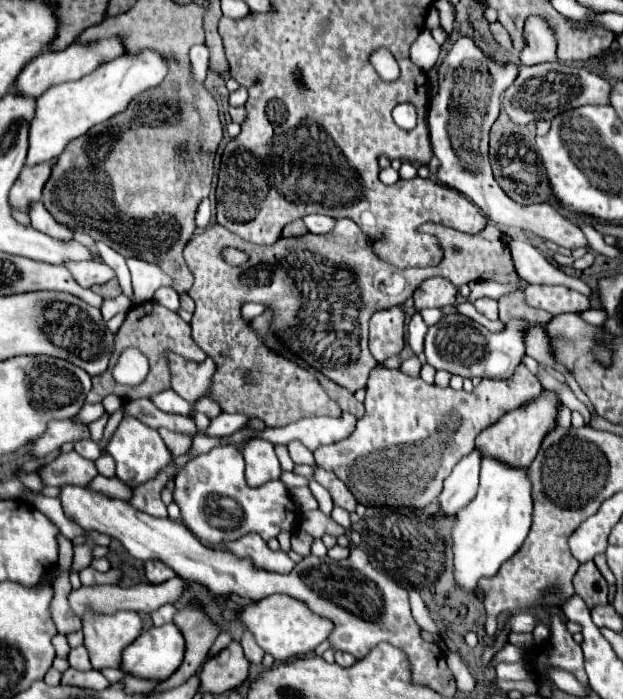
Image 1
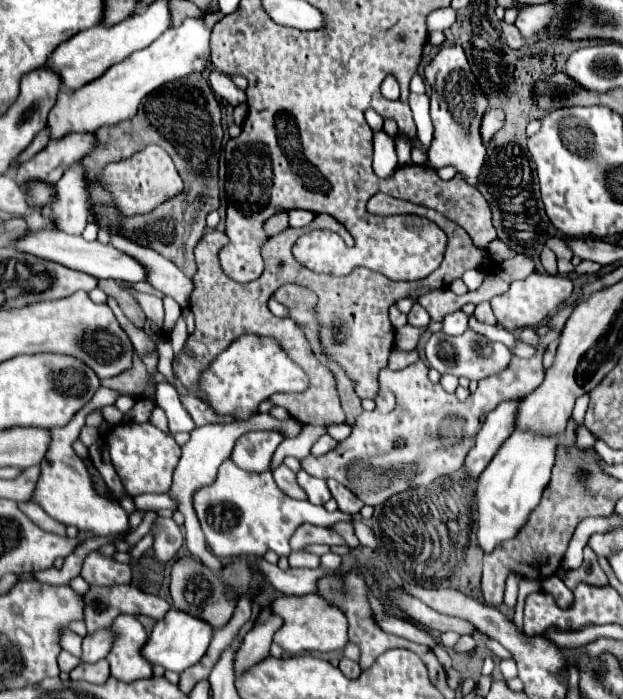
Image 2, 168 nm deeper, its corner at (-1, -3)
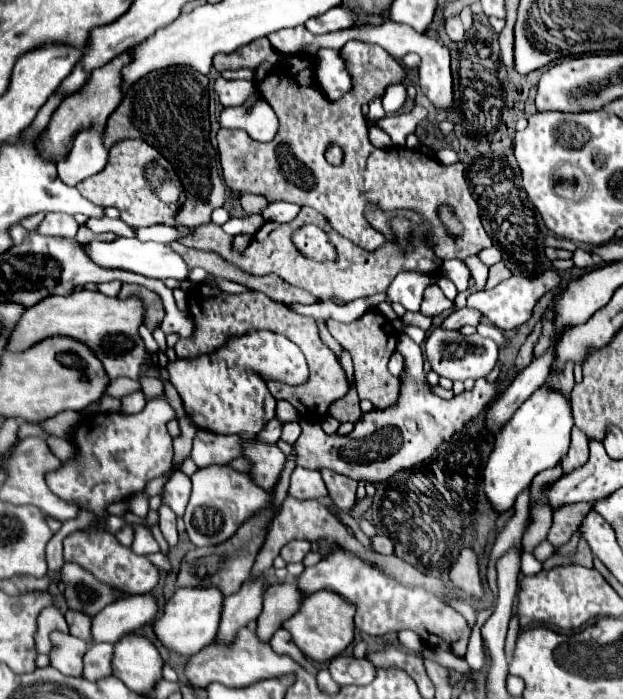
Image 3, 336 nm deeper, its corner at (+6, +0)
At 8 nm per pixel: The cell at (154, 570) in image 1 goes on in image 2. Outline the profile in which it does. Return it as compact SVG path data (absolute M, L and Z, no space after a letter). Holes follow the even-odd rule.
M158 518L152 526L152 532L154 532L154 558L160 562L170 562L184 544L180 526L172 518Z

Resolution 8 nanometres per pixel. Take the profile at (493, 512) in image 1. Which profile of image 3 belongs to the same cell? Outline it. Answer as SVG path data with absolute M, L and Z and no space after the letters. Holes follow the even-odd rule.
M549 385L539 387L513 415L513 419L501 429L495 439L495 447L485 465L485 495L493 505L495 513L509 511L515 499L525 491L533 477L543 469L555 467L569 449L569 433L573 427L571 401L561 395L561 391Z

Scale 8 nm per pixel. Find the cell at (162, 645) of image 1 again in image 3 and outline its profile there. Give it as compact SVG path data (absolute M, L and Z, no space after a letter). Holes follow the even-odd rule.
M177 589L165 603L163 613L153 621L153 631L163 647L179 657L191 657L203 651L217 635L219 617L223 609L223 597L217 589Z

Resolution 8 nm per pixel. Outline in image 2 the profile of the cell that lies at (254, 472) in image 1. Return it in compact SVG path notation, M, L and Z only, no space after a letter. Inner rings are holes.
M246 432L238 438L230 460L234 460L236 466L248 472L264 472L270 470L270 460L278 444L284 440L280 432Z

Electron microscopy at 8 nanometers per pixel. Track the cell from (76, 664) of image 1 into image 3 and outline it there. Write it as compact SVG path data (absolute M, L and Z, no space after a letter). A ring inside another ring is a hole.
M131 595L107 605L91 621L93 643L115 643L121 635L137 631L157 615L157 603L151 595Z

